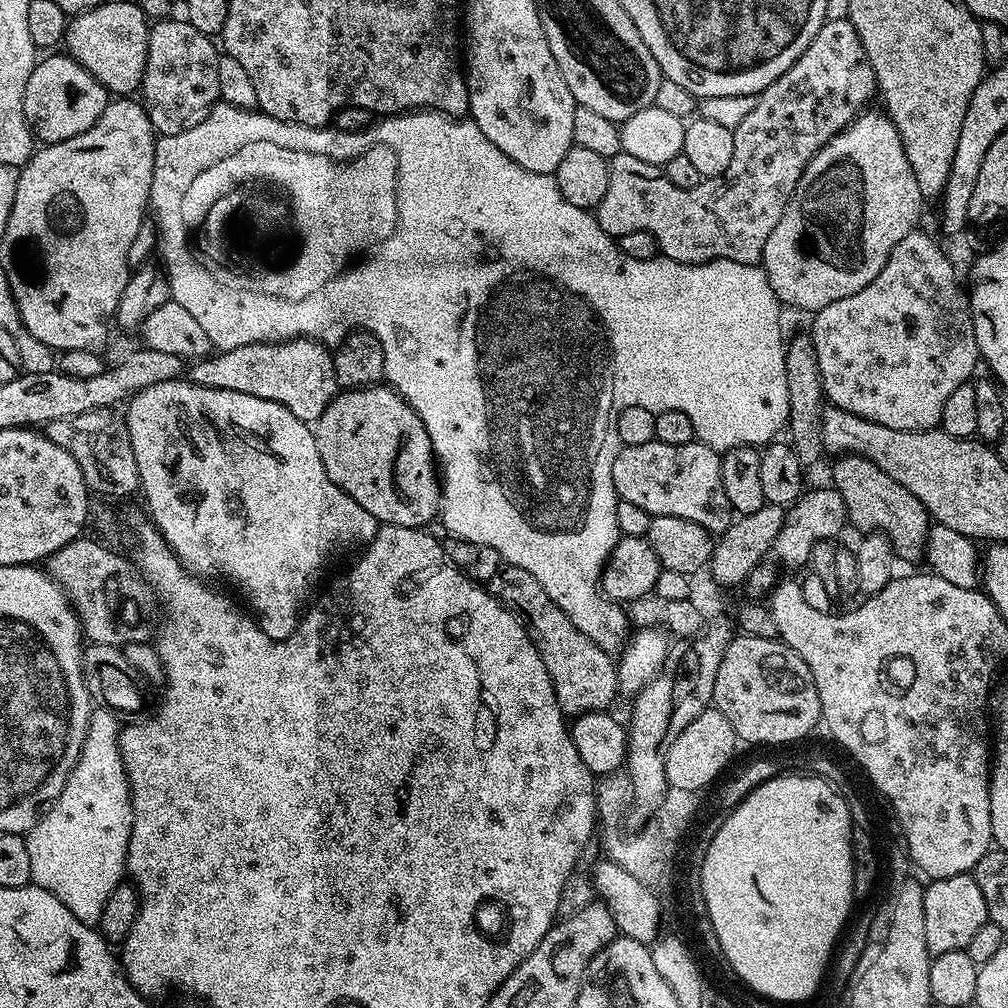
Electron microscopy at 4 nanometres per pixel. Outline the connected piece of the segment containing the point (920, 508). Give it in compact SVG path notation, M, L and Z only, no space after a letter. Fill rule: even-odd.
M840 454L835 457L836 465L832 468L831 487L842 494L842 502L846 502L848 511L847 523L861 528L861 533L879 532L887 536L894 546L897 557L901 561L916 560L925 555L928 542L930 517L924 504L906 490L886 470L874 466L870 458Z

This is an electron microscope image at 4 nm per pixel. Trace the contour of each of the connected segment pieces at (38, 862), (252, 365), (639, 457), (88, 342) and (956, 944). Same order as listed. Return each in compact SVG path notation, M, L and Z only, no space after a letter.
M96 706L92 709L92 717L88 723L88 733L84 739L84 745L80 751L80 757L72 768L71 774L68 775L66 786L62 790L62 794L57 800L53 800L50 807L41 815L40 819L32 825L27 833L28 849L30 850L30 874L32 875L31 883L37 888L46 890L50 894L54 894L54 898L58 898L58 902L62 902L62 906L66 906L66 910L70 910L70 914L74 914L74 918L78 918L84 924L93 926L99 925L102 906L106 902L106 898L110 898L110 890L114 890L125 879L126 876L126 854L128 853L128 842L130 840L130 830L132 829L132 796L128 792L128 775L124 769L122 762L122 754L120 753L120 730L122 727L117 713L111 708Z
M307 336L238 346L229 352L209 354L193 364L196 365L190 373L192 383L238 390L242 394L254 394L254 398L273 400L286 406L294 418L305 422L315 422L338 391L332 352L320 341L310 340Z
M656 439L642 446L621 447L614 458L614 486L619 499L642 506L652 517L690 518L707 532L719 534L734 519L732 507L722 486L721 453L710 446L693 442L686 446L666 446Z
M116 98L109 102L106 110L102 110L102 118L98 118L98 122L90 126L90 130L82 130L82 134L74 134L74 138L66 138L57 144L44 144L39 150L33 152L27 164L19 169L13 208L10 210L5 236L2 240L5 245L9 244L12 247L12 252L16 255L16 264L20 267L20 277L17 280L15 277L11 281L11 293L15 296L21 322L25 330L44 343L46 347L59 350L61 353L70 350L100 352L103 344L107 342L108 324L110 328L110 321L116 314L118 298L122 298L122 290L126 290L126 282L130 275L128 266L130 242L134 242L134 234L138 234L138 226L142 226L150 208L157 139L158 133L153 128L143 103L136 98Z
M966 872L932 880L924 889L922 906L926 913L926 946L931 957L965 951L974 933L989 923L986 898L982 898L982 890L978 890L975 875Z

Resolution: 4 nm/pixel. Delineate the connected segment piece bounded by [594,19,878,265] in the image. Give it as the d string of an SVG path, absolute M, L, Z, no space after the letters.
M827 19L818 34L814 34L810 46L806 46L798 62L794 62L794 66L790 66L790 70L786 70L786 74L779 76L773 84L766 86L766 90L756 96L754 110L750 110L750 115L743 122L738 122L734 130L734 158L730 158L730 166L726 166L721 176L701 179L700 184L693 188L674 186L674 182L666 178L661 165L641 162L639 158L634 158L634 154L626 154L621 150L608 165L610 182L602 202L594 209L598 226L602 226L602 230L606 230L606 234L613 238L630 234L630 230L646 230L654 234L661 253L679 264L733 260L759 265L764 259L766 238L770 238L770 230L778 226L778 218L782 218L814 154L818 154L818 150L826 146L830 138L834 138L865 111L877 92L874 70L866 50L862 50L862 38L858 38L858 30L854 30L848 19Z

